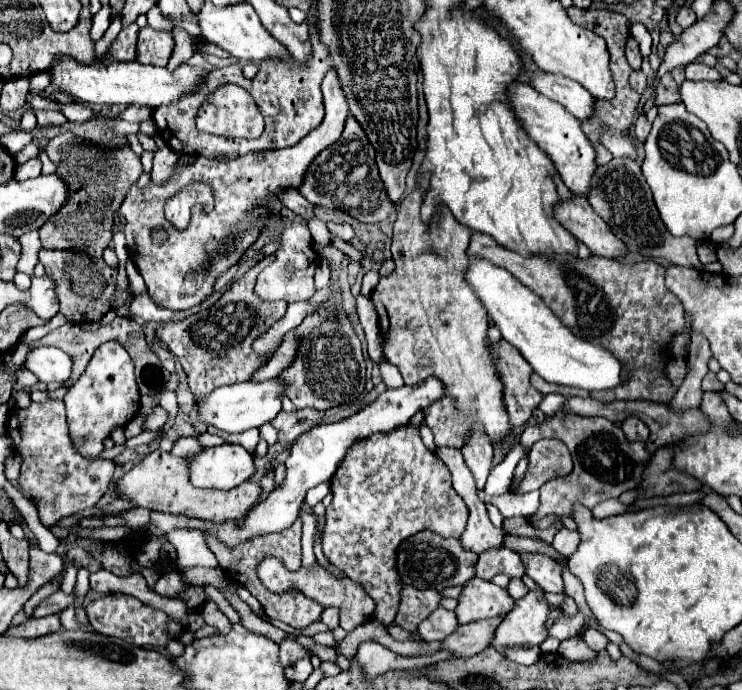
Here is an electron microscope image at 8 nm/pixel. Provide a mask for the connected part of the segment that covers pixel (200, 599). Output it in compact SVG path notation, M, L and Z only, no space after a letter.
M192 587L192 589L188 591L188 595L180 595L180 597L186 601L188 611L200 611L200 607L202 607L204 601L206 601L206 595L204 595L204 589L202 589L202 587Z

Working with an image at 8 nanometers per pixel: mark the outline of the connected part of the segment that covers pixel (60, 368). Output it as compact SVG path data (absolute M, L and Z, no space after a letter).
M34 347L28 353L26 369L32 371L40 383L64 383L72 371L72 359L68 353L56 347Z

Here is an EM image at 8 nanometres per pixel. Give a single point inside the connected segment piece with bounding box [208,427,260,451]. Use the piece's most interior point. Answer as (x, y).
(249, 439)

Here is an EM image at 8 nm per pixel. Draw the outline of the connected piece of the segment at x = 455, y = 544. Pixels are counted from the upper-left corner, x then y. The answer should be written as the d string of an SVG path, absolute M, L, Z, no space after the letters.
M420 531L404 539L396 553L396 567L402 583L412 585L416 589L432 587L436 591L444 591L454 585L464 585L468 579L474 577L476 561L478 561L478 555L472 551L464 551L458 539L452 539L452 537L448 539L432 531Z

